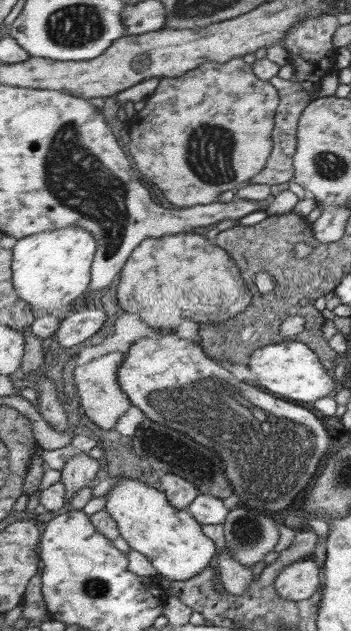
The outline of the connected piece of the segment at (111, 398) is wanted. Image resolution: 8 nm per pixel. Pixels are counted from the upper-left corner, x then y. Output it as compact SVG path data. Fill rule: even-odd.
M110 352L99 358L89 360L85 356L73 370L76 388L86 416L96 425L106 429L115 428L120 416L134 404L122 389L119 380L120 366L125 362L123 352Z

